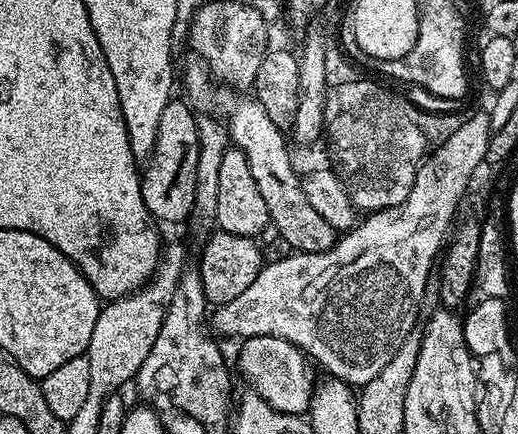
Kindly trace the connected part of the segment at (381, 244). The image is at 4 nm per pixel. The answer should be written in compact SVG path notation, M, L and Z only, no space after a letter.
M391 208L381 209L377 215L367 214L356 223L355 227L344 231L342 235L336 239L335 245L324 252L296 252L292 251L291 256L283 256L280 260L264 263L263 269L257 274L257 278L253 278L253 283L248 286L242 294L237 294L237 298L233 298L233 302L225 302L218 305L210 313L209 328L216 337L219 336L239 336L240 341L250 340L253 336L276 336L282 340L287 340L290 344L295 344L303 353L305 353L316 365L327 371L328 377L336 380L343 380L352 386L362 386L367 384L373 378L377 378L377 374L381 374L381 370L385 370L385 366L389 366L389 362L402 344L412 335L411 332L415 328L415 319L419 316L419 303L423 300L423 295L427 292L427 283L432 283L433 272L431 276L431 267L436 267L437 261L440 259L441 253L445 248L445 241L448 236L443 233L443 228L439 228L439 220L391 220Z

